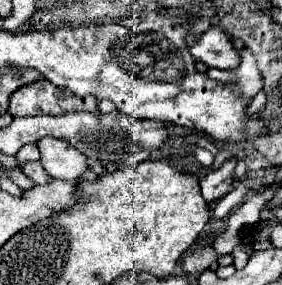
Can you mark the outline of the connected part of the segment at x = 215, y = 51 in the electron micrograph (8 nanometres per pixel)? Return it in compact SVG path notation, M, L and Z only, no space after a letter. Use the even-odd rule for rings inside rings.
M210 26L202 36L188 36L188 50L194 60L204 62L210 68L230 70L240 64L240 58L230 44L230 36L218 26Z

